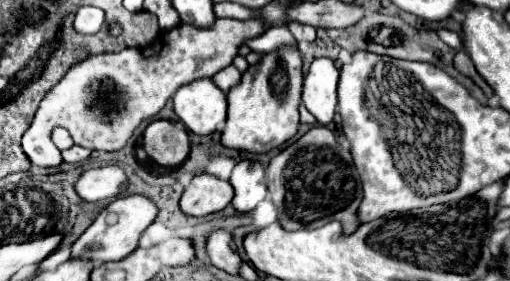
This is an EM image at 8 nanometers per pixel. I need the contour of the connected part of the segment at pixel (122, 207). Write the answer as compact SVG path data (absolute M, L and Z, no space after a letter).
M130 195L130 197L120 197L112 201L100 213L100 217L96 217L92 227L88 227L88 231L84 231L84 235L80 235L78 241L72 245L72 259L86 259L94 263L124 259L138 247L138 239L142 231L154 221L156 213L158 213L156 205L144 195Z

